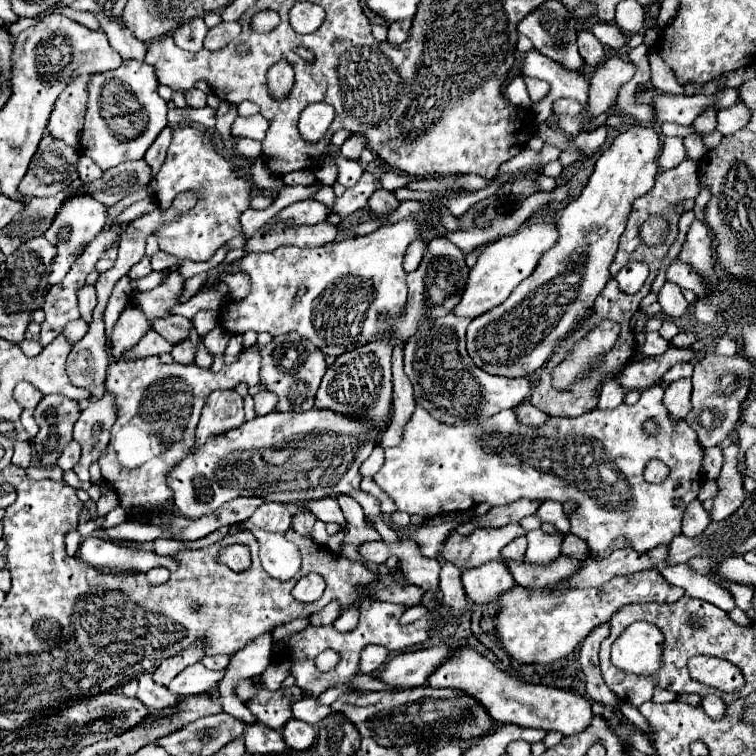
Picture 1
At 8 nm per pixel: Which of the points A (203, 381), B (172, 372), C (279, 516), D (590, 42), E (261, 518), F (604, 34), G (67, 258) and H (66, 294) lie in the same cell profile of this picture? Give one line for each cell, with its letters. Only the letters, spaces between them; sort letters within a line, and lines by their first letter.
A B
C E
D
F
G
H

